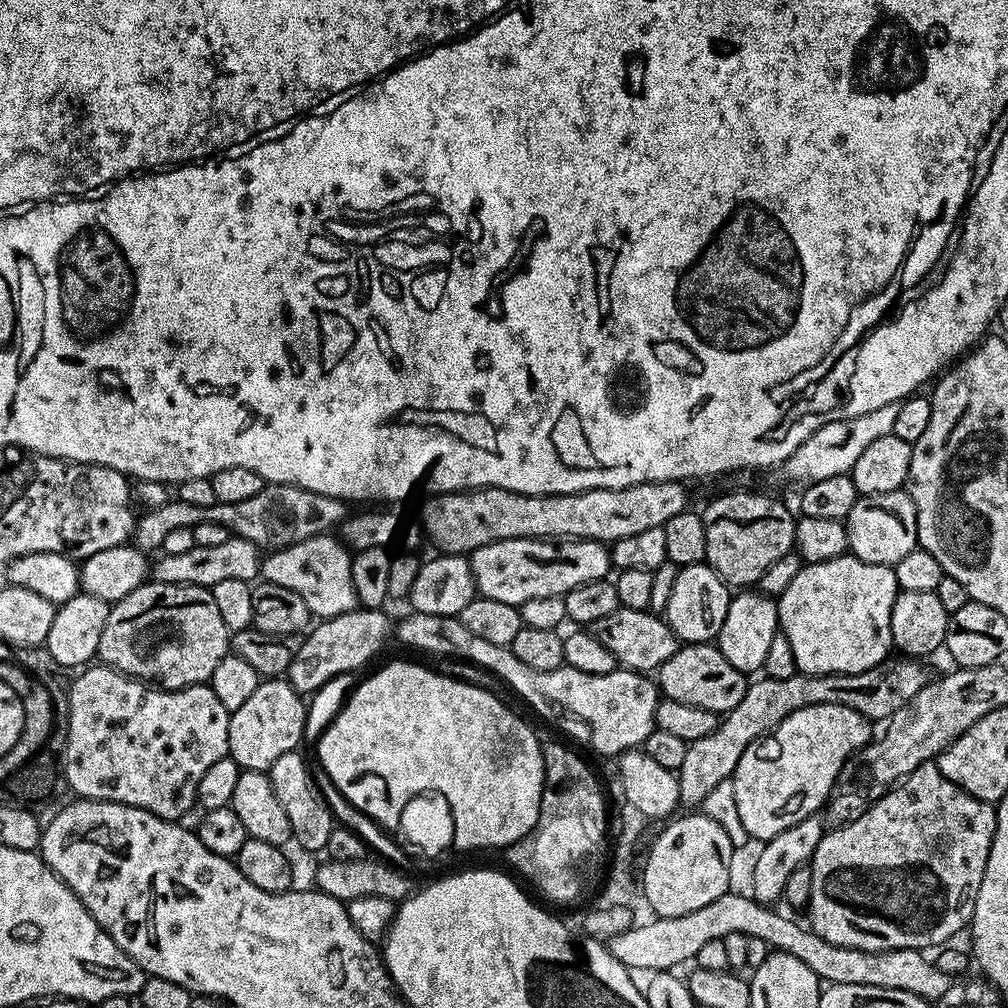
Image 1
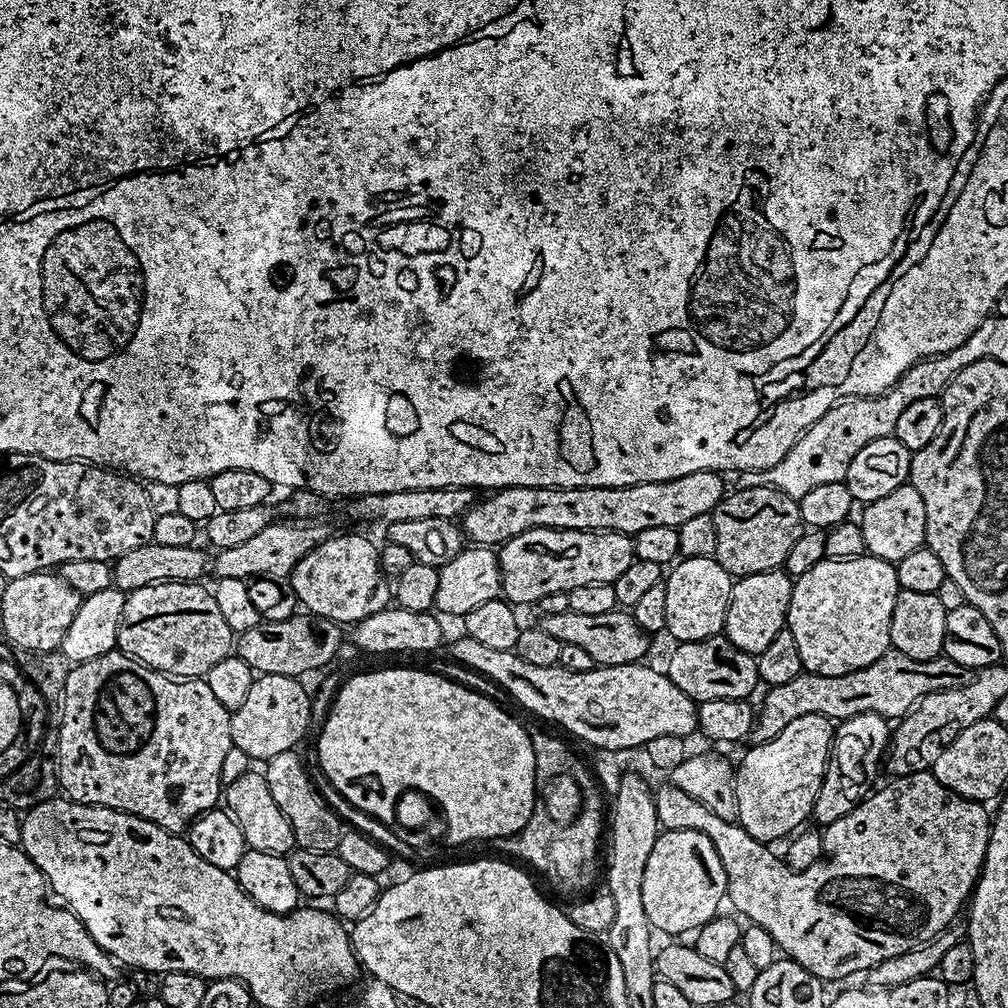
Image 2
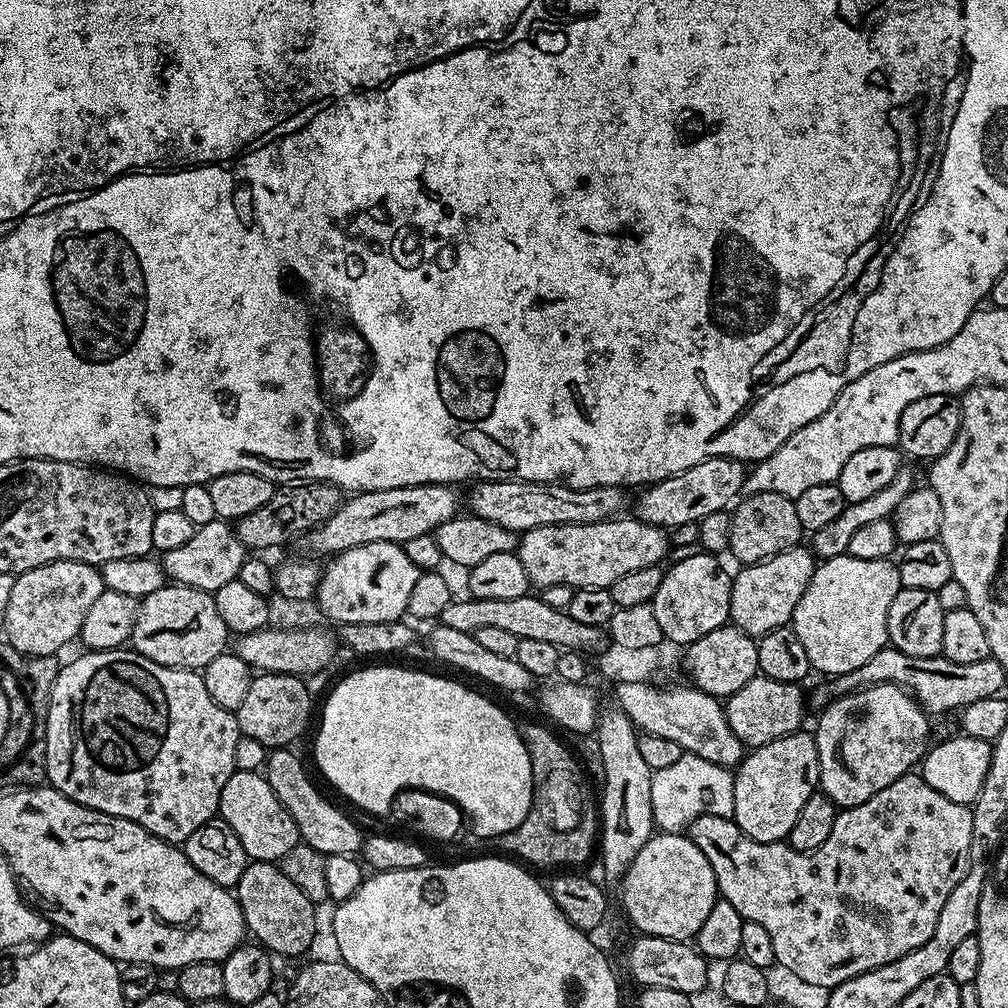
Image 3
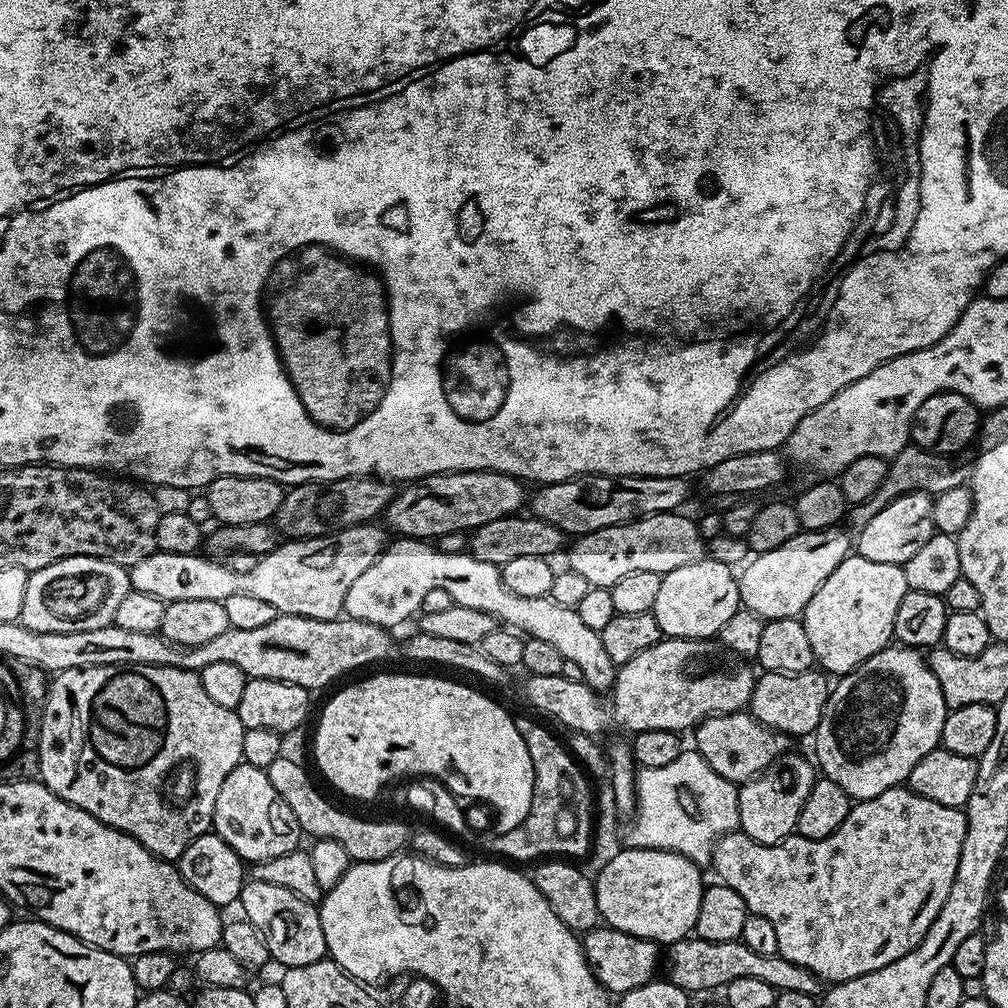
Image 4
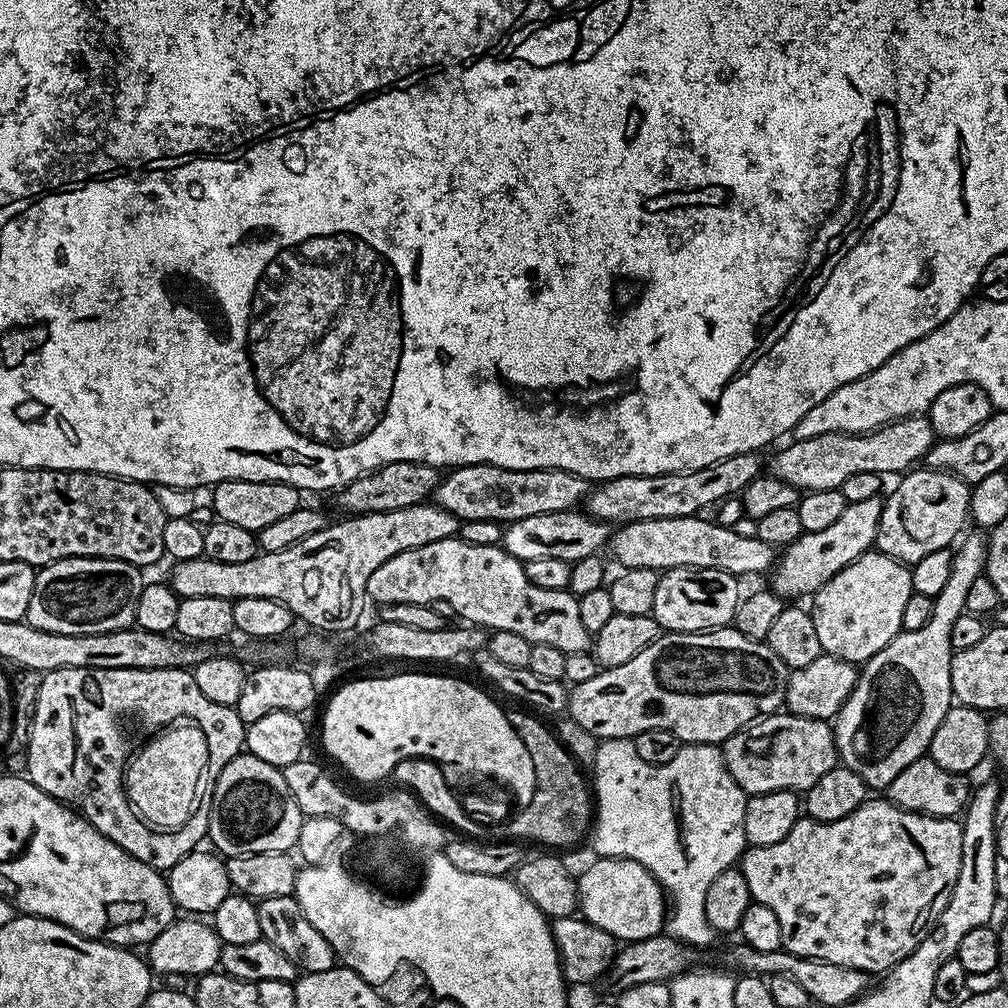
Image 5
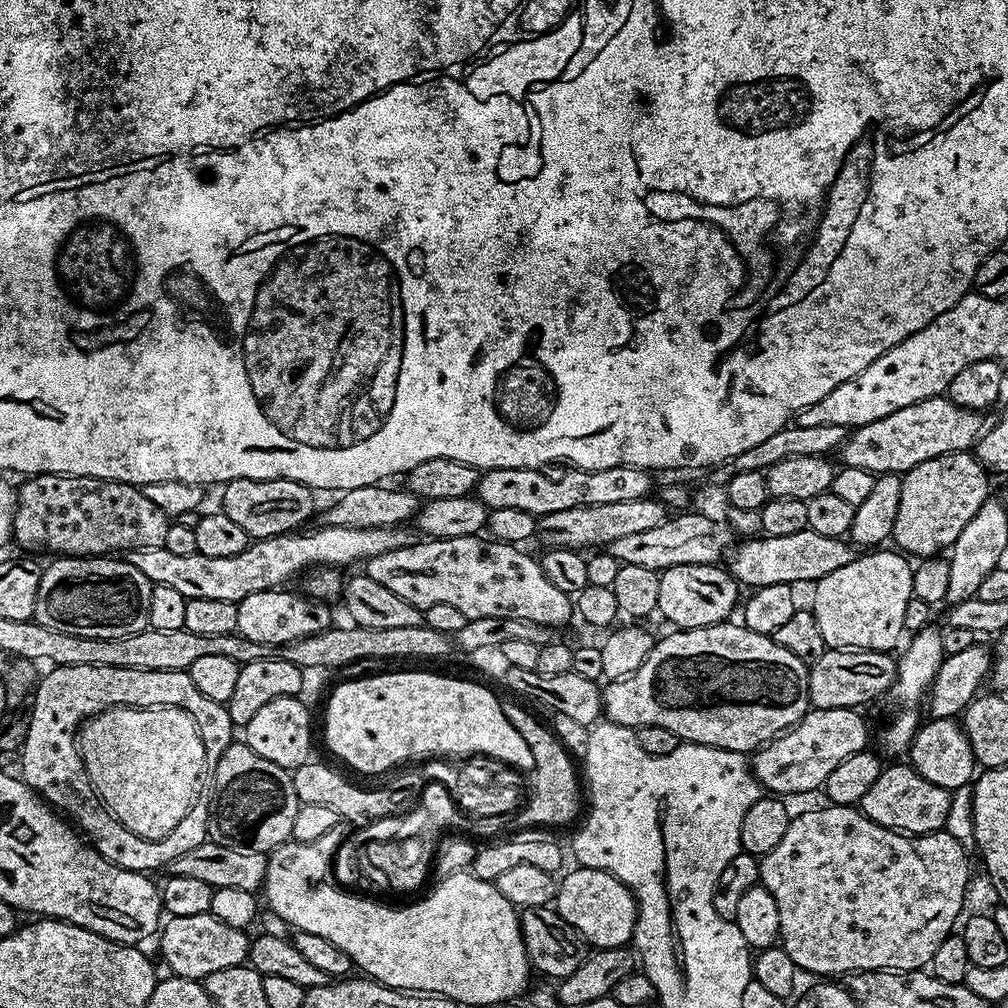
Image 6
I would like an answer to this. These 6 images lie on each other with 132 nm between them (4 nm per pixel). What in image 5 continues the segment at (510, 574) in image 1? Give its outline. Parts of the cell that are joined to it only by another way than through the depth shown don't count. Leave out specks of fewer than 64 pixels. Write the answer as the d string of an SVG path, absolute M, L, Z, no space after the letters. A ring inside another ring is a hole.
M694 515L669 520L635 520L611 533L610 549L624 568L713 568L745 578L767 573L773 567L774 549L754 534L743 536L740 530L722 526L715 519L700 519L704 518Z

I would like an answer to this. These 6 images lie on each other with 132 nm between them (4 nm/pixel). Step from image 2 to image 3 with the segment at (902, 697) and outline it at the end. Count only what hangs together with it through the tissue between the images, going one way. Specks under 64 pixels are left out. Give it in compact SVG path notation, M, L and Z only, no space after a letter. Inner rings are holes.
M885 646L866 662L866 666L858 666L858 670L850 670L846 674L835 677L836 692L855 692L861 688L869 688L871 684L897 684L916 697L921 708L929 714L962 710L970 706L970 702L978 702L981 698L999 696L1005 690L1006 678L1002 674L1002 666L991 658L982 662L950 662L943 654L930 658L918 658L910 654L902 654L902 650Z

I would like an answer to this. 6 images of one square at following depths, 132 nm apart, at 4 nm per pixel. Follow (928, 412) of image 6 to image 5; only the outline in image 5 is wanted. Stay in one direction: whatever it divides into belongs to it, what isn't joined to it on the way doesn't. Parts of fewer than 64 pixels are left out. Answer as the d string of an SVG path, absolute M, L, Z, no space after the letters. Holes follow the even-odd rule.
M927 415L907 416L904 420L885 424L874 432L831 432L818 434L818 438L793 439L789 448L773 454L770 472L782 482L790 482L790 486L800 489L801 493L840 489L842 482L853 474L903 474L909 471L923 461L924 455L932 449L937 439Z

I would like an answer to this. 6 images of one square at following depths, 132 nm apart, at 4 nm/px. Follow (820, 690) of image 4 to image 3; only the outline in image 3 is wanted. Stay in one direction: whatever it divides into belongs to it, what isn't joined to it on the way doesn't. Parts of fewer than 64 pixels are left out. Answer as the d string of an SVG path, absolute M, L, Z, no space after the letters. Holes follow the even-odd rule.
M757 674L742 686L734 695L727 697L723 701L724 713L730 722L730 730L738 734L738 738L749 749L761 748L766 742L774 742L783 736L789 736L791 732L801 731L804 720L804 700L806 704L806 692L804 696L803 687L800 684L791 684L790 682L778 682L769 676Z

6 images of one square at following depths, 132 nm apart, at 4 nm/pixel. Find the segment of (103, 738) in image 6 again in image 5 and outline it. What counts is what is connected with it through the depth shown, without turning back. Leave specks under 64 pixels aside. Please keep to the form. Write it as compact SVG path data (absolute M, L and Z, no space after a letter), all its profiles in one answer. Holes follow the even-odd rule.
M180 722L157 732L124 769L124 790L132 809L146 824L161 830L183 826L205 803L209 788L206 734L191 722Z

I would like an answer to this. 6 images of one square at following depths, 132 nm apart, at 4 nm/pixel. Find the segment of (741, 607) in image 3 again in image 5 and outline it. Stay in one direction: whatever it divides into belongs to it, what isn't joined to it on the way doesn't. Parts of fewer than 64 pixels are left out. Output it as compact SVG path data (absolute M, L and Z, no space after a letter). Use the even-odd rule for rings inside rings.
M880 496L865 498L857 504L845 503L842 514L826 530L805 532L793 544L779 553L774 567L771 569L771 591L781 598L788 596L811 597L834 574L850 566L863 552L869 551L876 543L878 522L882 518L883 499Z

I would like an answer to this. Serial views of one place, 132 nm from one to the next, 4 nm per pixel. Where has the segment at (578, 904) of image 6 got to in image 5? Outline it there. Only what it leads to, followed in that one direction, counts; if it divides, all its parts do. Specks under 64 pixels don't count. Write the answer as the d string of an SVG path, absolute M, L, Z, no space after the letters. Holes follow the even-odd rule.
M606 856L593 861L578 876L576 889L580 895L579 915L588 923L606 930L606 934L618 942L661 935L666 928L666 893L654 874L633 860Z

